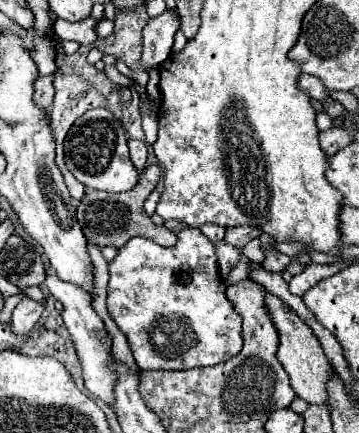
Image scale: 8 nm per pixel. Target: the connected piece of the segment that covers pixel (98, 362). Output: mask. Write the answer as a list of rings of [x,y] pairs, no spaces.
[[[52,271],[46,275],[44,281],[46,289],[64,305],[62,309],[62,319],[66,329],[72,335],[76,353],[80,357],[82,369],[84,369],[84,385],[88,387],[88,391],[96,397],[100,397],[102,401],[106,401],[108,405],[112,403],[114,395],[112,395],[112,387],[114,387],[114,375],[110,375],[110,369],[106,367],[108,363],[108,347],[110,347],[110,339],[104,331],[102,319],[96,315],[96,311],[92,309],[92,297],[88,295],[88,291],[82,291],[82,287],[72,287],[74,283],[66,283],[62,279],[58,279]]]

